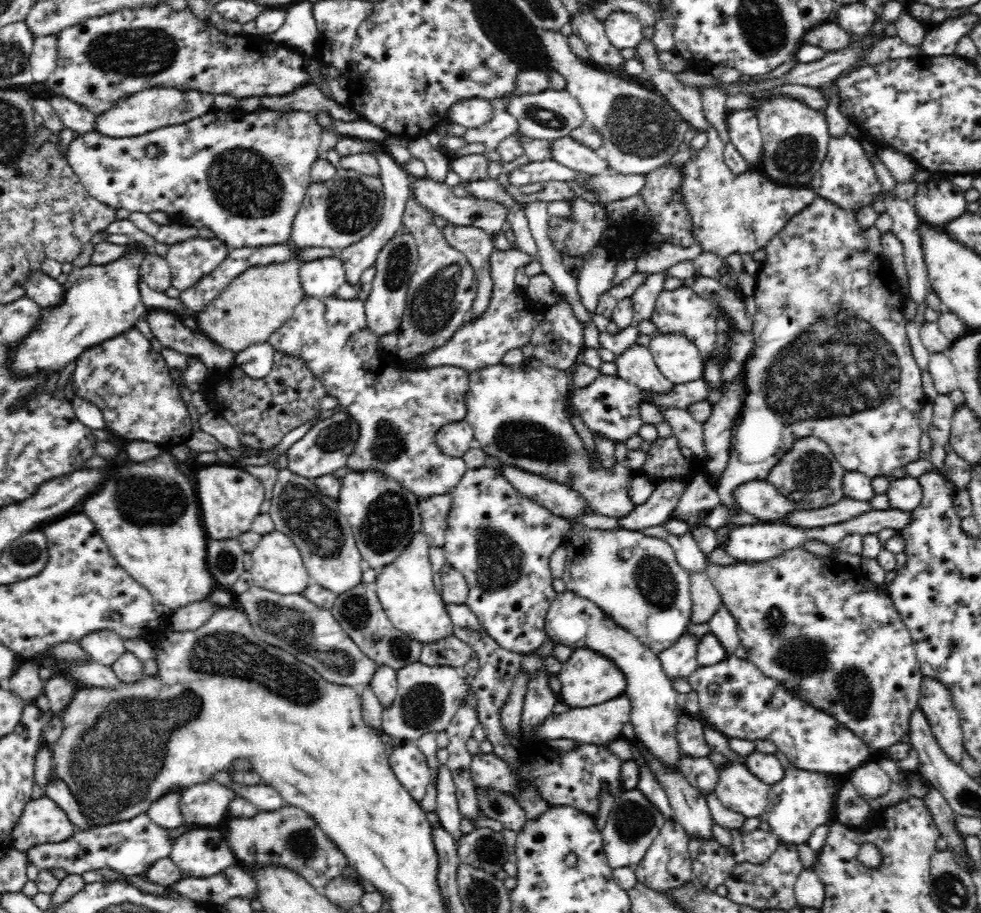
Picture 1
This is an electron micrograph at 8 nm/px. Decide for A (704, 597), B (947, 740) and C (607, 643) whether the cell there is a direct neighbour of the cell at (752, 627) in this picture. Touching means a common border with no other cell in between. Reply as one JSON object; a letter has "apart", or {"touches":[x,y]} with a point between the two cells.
{"A":{"touches":[715,589]},"B":{"touches":[919,692]},"C":"apart"}

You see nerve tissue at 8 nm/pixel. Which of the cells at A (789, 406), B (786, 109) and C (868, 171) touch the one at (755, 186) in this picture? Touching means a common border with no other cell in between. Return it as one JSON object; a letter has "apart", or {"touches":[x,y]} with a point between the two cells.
{"A":{"touches":[790,218]},"B":{"touches":[785,183]},"C":{"touches":[813,189]}}

